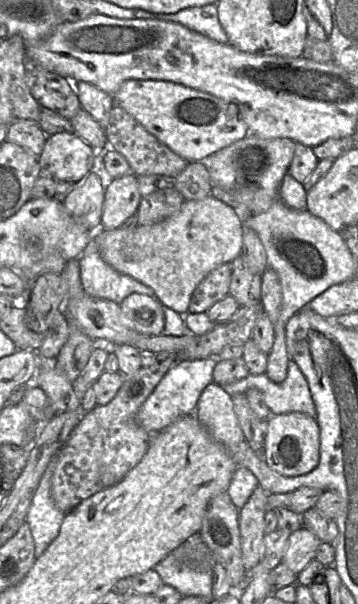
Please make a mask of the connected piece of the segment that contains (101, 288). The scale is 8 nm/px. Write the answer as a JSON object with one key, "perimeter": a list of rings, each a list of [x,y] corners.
{"perimeter":[[[91,239],[80,256],[80,278],[84,292],[93,298],[120,304],[133,293],[155,297],[154,291],[136,279],[121,274],[101,257],[95,239]]]}

